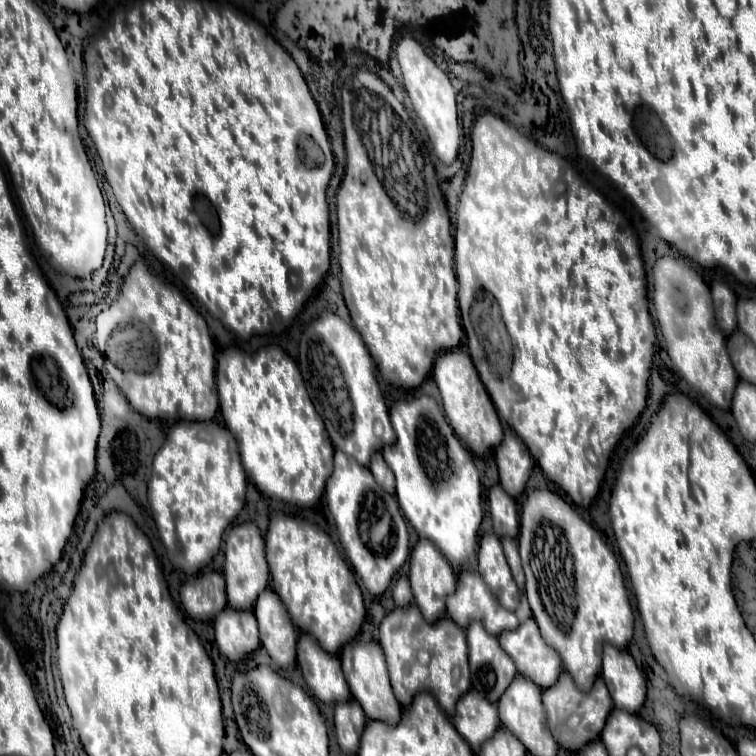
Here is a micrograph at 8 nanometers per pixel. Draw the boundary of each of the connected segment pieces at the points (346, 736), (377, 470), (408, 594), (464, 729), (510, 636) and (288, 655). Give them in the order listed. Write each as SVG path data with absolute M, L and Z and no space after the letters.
M350 699L348 703L336 703L334 723L340 749L348 755L354 755L358 751L360 735L366 725L364 711L360 711L360 703L356 703L356 699Z
M376 451L372 455L372 461L370 461L370 471L374 473L376 481L388 491L388 493L394 493L394 475L390 471L390 467L384 463L384 457L382 457L382 451Z
M406 575L398 577L398 581L394 583L394 589L392 589L392 597L394 597L394 603L396 607L406 607L410 601L412 601L412 591L410 591L410 581Z
M470 689L468 695L462 695L458 699L454 725L458 733L470 743L470 747L478 751L480 745L488 741L500 725L500 719L496 715L496 705L488 703L484 695Z
M534 617L520 623L516 631L504 631L498 639L502 649L514 659L518 673L526 675L542 689L556 683L562 659L554 647L544 643Z
M272 587L260 593L260 599L254 605L254 613L260 627L260 641L270 653L276 667L290 667L296 661L296 639L298 631L292 627L292 619L288 619L288 611L284 611L284 603Z

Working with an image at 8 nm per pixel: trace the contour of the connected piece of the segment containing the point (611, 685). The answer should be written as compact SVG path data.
M604 643L602 677L616 709L636 713L642 707L646 699L646 683L634 657L626 649Z

